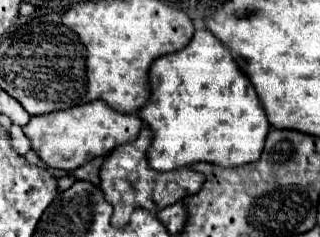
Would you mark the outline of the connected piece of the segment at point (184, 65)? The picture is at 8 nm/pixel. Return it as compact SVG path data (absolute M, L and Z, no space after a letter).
M197 29L185 49L153 61L149 73L151 99L149 105L145 105L145 109L141 109L137 115L153 129L153 145L149 147L151 169L173 171L197 161L209 161L221 167L237 167L259 161L271 123L265 115L253 83L241 71L229 47L221 43L213 33L209 33L209 29Z

